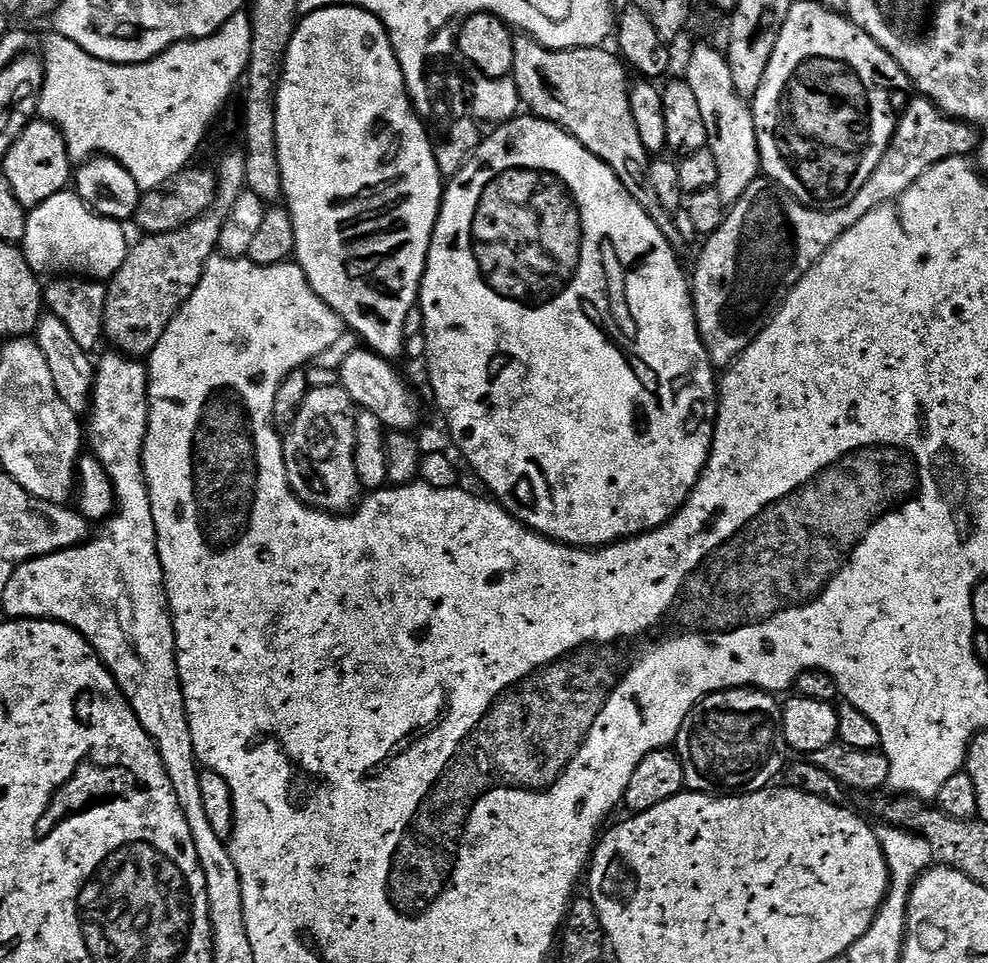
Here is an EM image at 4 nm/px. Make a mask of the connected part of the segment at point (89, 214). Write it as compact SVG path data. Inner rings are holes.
M65 190L57 196L52 196L46 202L42 202L37 208L27 213L28 225L26 234L22 241L24 257L28 259L29 266L33 272L76 272L77 277L91 278L96 282L107 282L112 275L126 262L130 240L124 237L124 232L119 223L114 220L105 220L104 217L96 215L75 191Z

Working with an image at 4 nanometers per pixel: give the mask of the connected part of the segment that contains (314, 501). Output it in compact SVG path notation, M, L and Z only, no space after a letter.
M324 384L321 388L316 386L309 387L304 396L304 400L300 404L300 408L296 412L291 425L286 428L282 436L282 443L284 445L284 474L288 480L289 487L292 488L292 493L300 499L303 504L307 504L309 508L314 508L329 514L344 514L349 511L361 499L362 485L358 474L354 470L354 442L356 441L356 412L354 411L354 403L350 394L344 387L335 384Z

